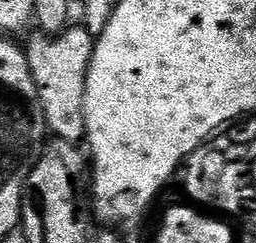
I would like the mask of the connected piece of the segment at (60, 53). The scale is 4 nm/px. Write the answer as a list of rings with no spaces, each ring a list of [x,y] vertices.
[[[71,25],[58,35],[35,33],[25,43],[29,69],[37,85],[37,97],[41,97],[41,109],[45,113],[48,132],[56,139],[64,139],[76,145],[82,144],[87,137],[85,85],[95,52],[95,41],[96,36],[90,35],[86,27]]]

